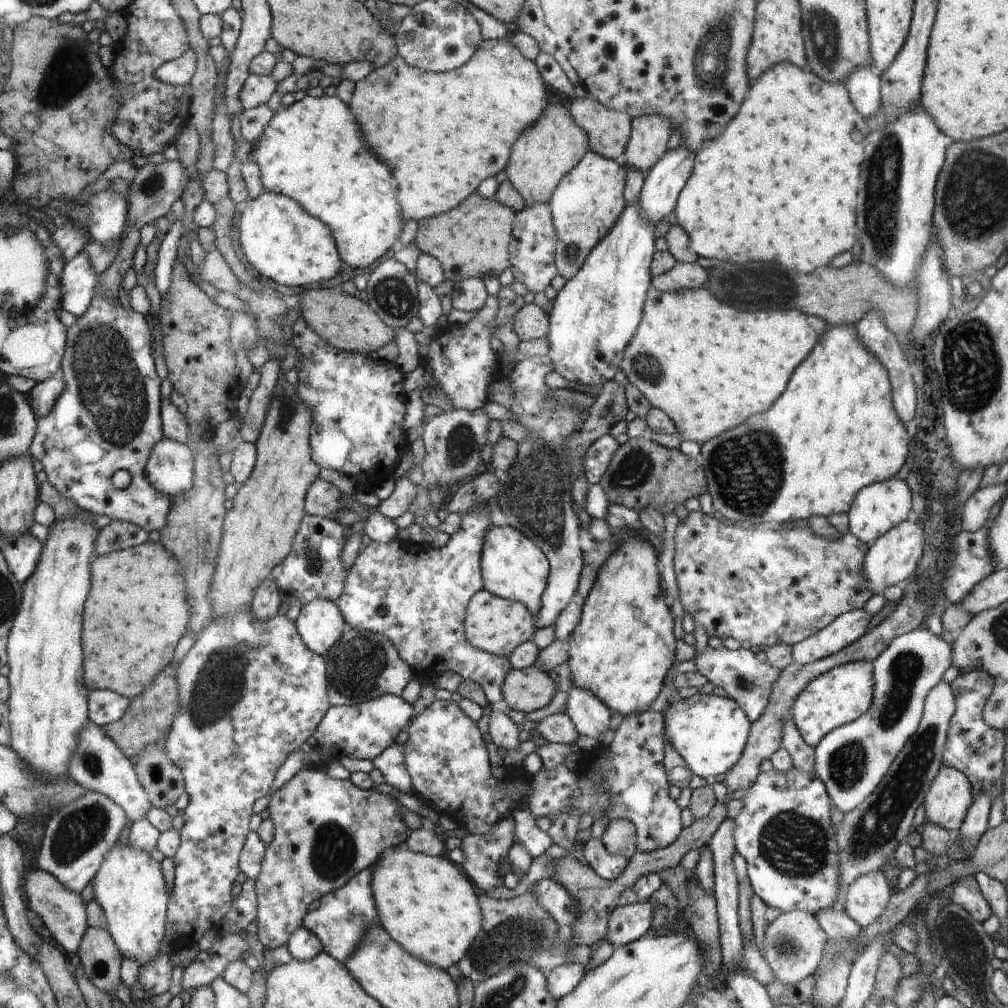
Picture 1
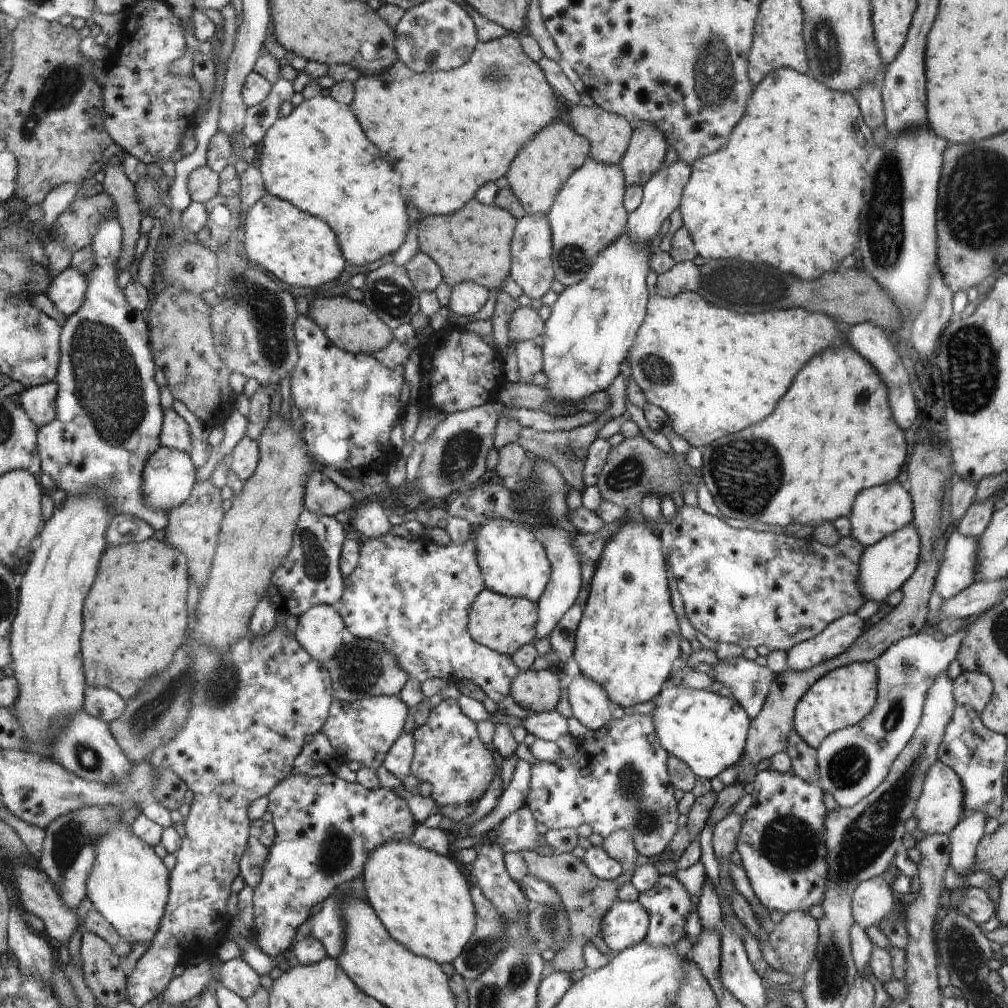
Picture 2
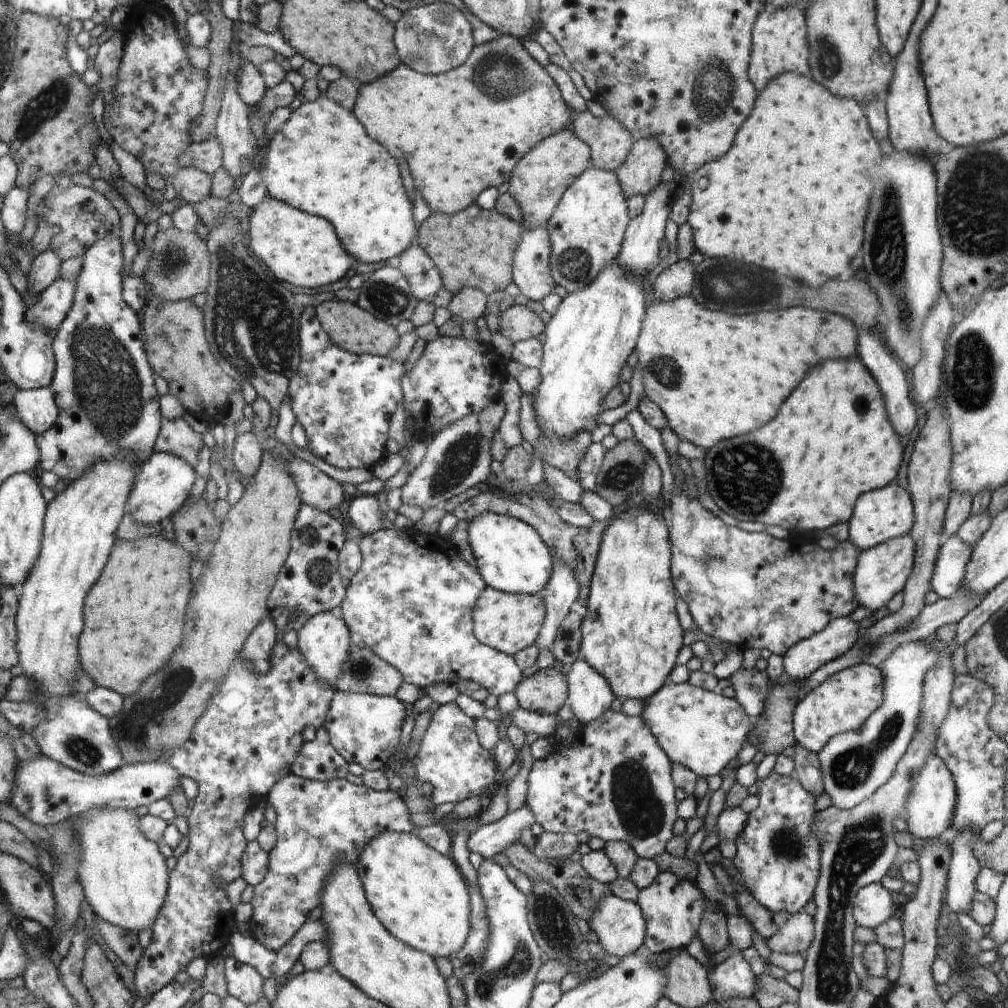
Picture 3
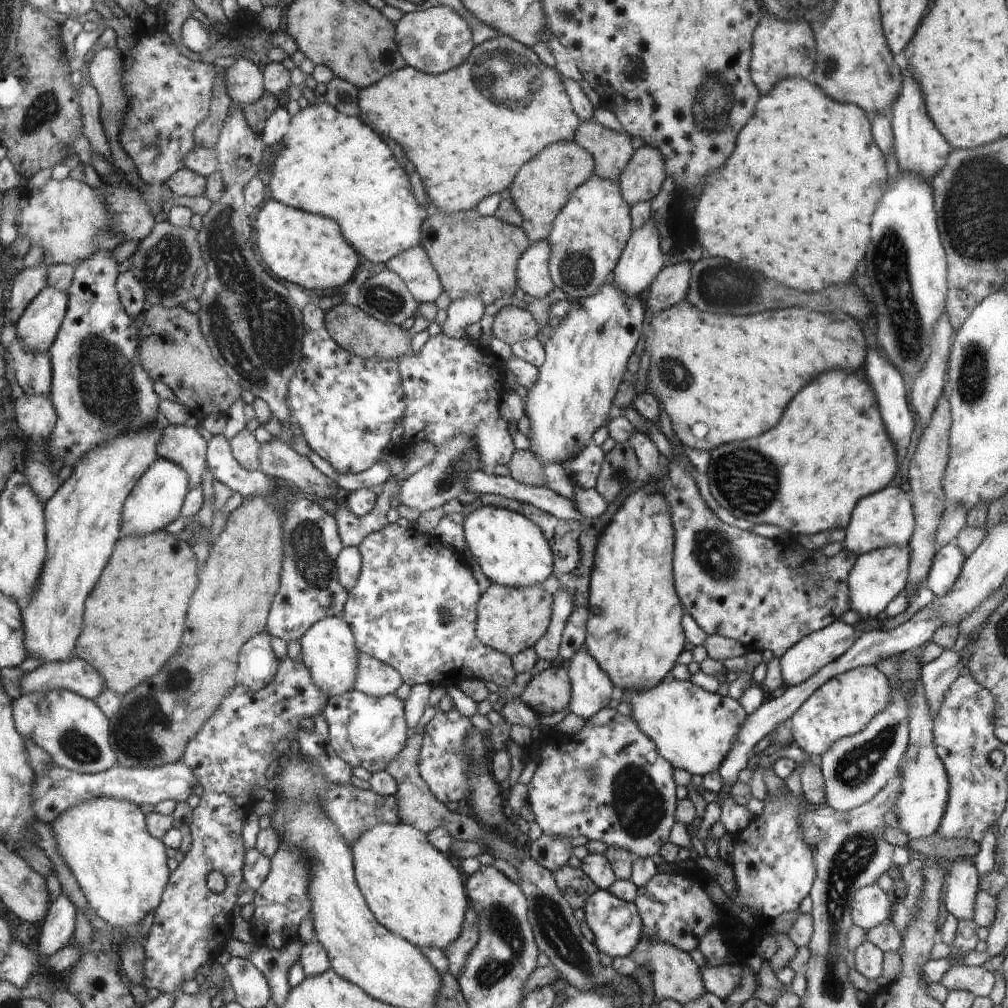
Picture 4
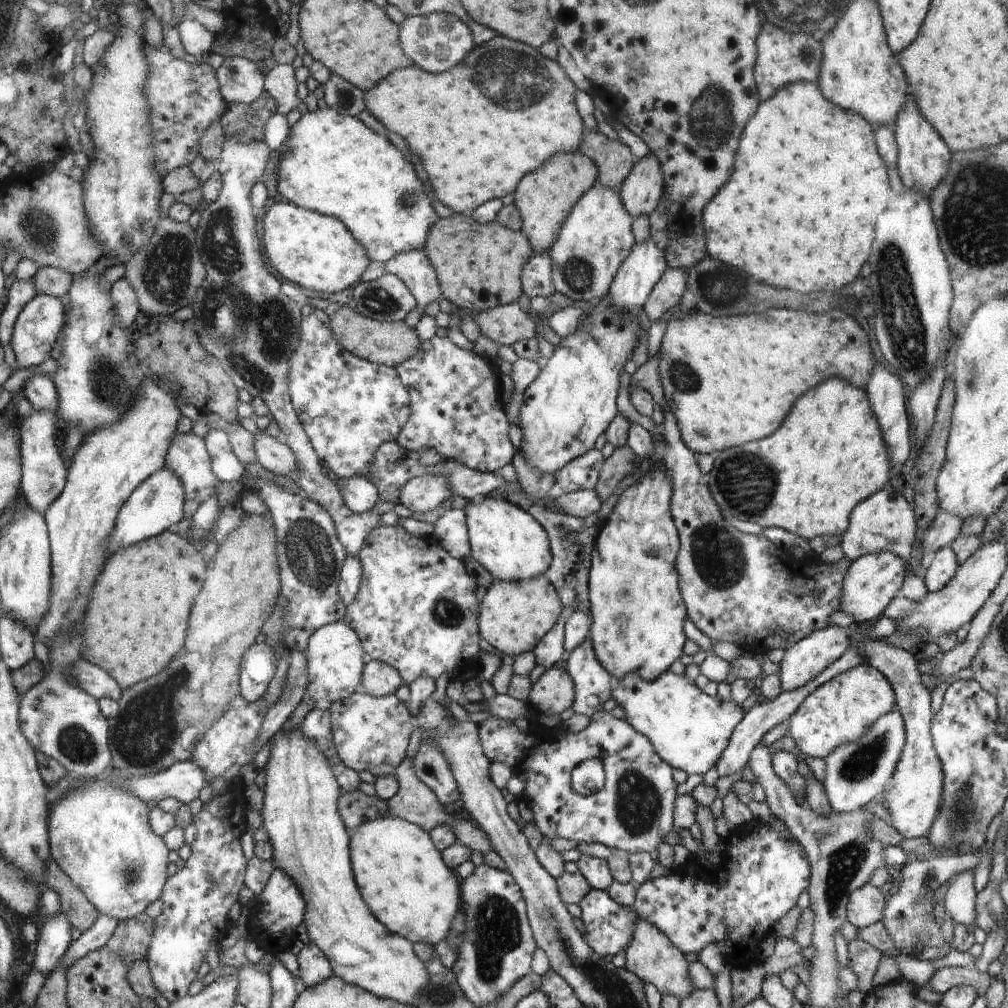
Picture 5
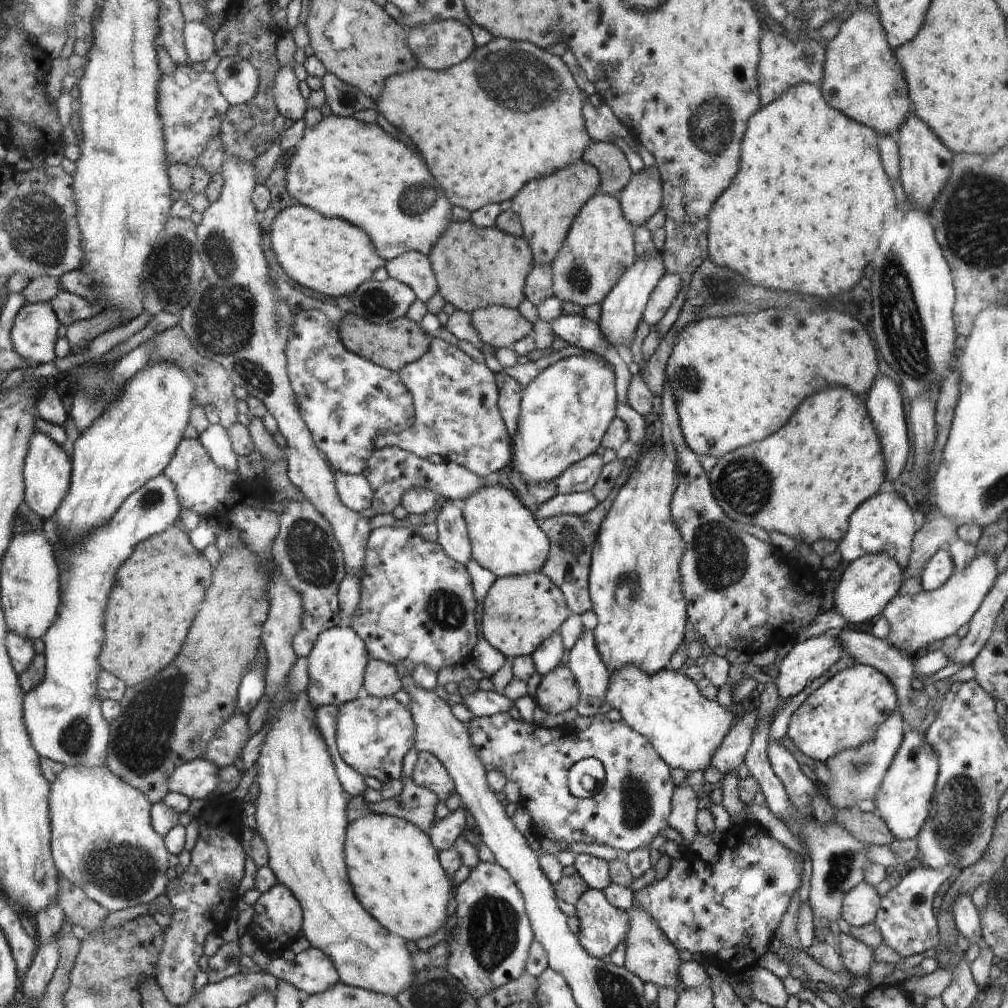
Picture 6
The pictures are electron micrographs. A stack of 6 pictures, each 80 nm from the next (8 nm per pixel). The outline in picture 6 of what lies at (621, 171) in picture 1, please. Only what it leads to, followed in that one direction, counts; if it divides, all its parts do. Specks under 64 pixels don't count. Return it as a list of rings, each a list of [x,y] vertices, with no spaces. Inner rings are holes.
[[[599,191],[586,201],[571,224],[561,252],[551,262],[554,296],[582,307],[604,301],[621,276],[638,260],[633,229],[623,214],[619,198]]]

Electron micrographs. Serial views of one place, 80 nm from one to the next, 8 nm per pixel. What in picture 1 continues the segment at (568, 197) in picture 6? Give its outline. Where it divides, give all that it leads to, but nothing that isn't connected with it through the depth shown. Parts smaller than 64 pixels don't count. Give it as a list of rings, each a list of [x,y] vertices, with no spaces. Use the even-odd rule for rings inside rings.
[[[548,104],[538,122],[530,125],[513,144],[506,176],[523,196],[526,207],[542,203],[546,205],[563,178],[585,158],[589,150],[588,135],[568,114],[568,110],[560,104]]]

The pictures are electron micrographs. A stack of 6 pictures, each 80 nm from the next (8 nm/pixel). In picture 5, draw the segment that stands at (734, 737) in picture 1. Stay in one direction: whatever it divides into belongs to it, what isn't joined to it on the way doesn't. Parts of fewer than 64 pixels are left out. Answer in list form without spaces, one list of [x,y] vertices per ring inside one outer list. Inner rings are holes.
[[[669,670],[665,673],[662,673],[657,679],[647,681],[643,679],[639,674],[628,673],[625,674],[617,682],[614,682],[614,687],[612,690],[611,698],[614,698],[617,702],[617,706],[621,706],[624,709],[625,719],[630,723],[630,726],[634,727],[634,730],[641,732],[643,735],[646,735],[650,742],[653,743],[654,750],[660,755],[660,757],[665,760],[671,767],[674,769],[680,769],[688,774],[706,774],[710,768],[716,766],[717,762],[721,758],[721,754],[724,752],[726,745],[729,744],[730,737],[732,736],[734,729],[737,728],[738,724],[744,720],[745,711],[741,706],[738,706],[734,701],[724,702],[716,695],[710,696],[701,691],[699,688],[696,688],[692,682],[688,682],[684,676],[676,676],[673,672]]]

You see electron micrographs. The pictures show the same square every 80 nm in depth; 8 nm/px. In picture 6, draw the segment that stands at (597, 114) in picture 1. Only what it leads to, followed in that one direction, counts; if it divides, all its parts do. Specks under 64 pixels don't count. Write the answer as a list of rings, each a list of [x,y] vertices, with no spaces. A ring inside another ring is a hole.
[[[592,141],[582,160],[595,166],[601,175],[600,192],[618,198],[633,178],[622,149],[614,143]]]

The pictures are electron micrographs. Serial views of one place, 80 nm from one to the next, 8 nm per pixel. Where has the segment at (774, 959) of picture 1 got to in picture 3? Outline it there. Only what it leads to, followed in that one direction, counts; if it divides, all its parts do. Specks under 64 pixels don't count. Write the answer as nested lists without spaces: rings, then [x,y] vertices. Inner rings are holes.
[[[802,910],[800,913],[793,913],[775,935],[766,938],[766,942],[771,952],[802,953],[806,956],[812,939],[813,916]]]

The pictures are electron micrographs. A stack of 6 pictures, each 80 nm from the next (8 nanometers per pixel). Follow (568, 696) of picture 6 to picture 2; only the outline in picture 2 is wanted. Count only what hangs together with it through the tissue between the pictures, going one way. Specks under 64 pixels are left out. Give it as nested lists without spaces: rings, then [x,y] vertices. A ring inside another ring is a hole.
[[[550,668],[521,671],[513,680],[510,692],[518,706],[535,713],[554,711],[562,696],[560,680]]]

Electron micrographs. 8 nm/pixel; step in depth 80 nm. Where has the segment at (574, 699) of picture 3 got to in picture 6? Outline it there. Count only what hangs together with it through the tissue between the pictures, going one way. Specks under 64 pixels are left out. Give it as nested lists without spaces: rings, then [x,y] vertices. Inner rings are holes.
[[[584,630],[570,649],[568,666],[576,676],[581,700],[575,706],[578,714],[593,717],[605,701],[610,672],[598,654],[593,631]]]

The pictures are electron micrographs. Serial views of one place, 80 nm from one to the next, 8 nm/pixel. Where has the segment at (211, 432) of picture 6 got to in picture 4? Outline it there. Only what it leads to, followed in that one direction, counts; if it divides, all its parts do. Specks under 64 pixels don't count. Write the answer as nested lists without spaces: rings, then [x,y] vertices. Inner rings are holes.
[[[223,434],[213,435],[210,442],[208,442],[208,465],[213,478],[216,478],[222,484],[226,484],[228,488],[232,488],[235,492],[240,492],[242,497],[264,497],[273,488],[272,477],[260,468],[248,471],[240,466],[231,452],[229,441]],[[296,496],[294,499],[289,500],[289,505],[285,506],[285,518],[288,519],[284,526],[284,566],[281,574],[281,584],[276,596],[273,598],[272,608],[269,610],[269,622],[267,625],[267,630],[270,635],[278,636],[282,638],[284,642],[301,642],[301,638],[305,636],[309,628],[317,621],[321,621],[326,617],[338,617],[344,612],[346,598],[346,589],[338,582],[338,572],[337,572],[337,558],[341,554],[342,541],[340,530],[336,530],[336,522],[334,522],[334,517],[330,513],[324,511],[316,501],[309,499],[308,497],[301,498]]]

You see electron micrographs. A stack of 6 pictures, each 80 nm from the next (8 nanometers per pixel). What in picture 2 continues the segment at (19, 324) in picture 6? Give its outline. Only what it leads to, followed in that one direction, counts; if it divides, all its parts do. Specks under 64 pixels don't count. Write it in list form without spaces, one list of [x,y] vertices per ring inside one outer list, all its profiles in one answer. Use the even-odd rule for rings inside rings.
[[[71,266],[66,272],[53,280],[53,284],[49,286],[47,296],[57,310],[69,319],[82,308],[86,300],[87,290],[87,275]]]

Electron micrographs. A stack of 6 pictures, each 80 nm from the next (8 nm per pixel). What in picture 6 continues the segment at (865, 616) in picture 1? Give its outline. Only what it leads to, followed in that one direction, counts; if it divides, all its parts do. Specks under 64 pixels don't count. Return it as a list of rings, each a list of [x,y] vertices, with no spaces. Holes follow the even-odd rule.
[[[828,629],[821,635],[805,640],[793,646],[790,652],[781,661],[779,670],[774,676],[774,682],[777,684],[779,695],[784,700],[789,700],[802,692],[806,686],[810,685],[812,680],[828,672],[833,664],[836,664],[843,654],[844,648],[839,640],[839,629]]]

